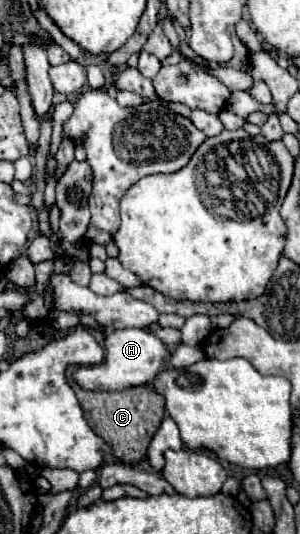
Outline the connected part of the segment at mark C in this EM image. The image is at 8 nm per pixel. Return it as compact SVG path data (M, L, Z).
M74 383L76 397L84 411L86 421L124 463L138 463L146 455L146 447L164 417L164 397L152 385L128 387L124 391L86 391Z

